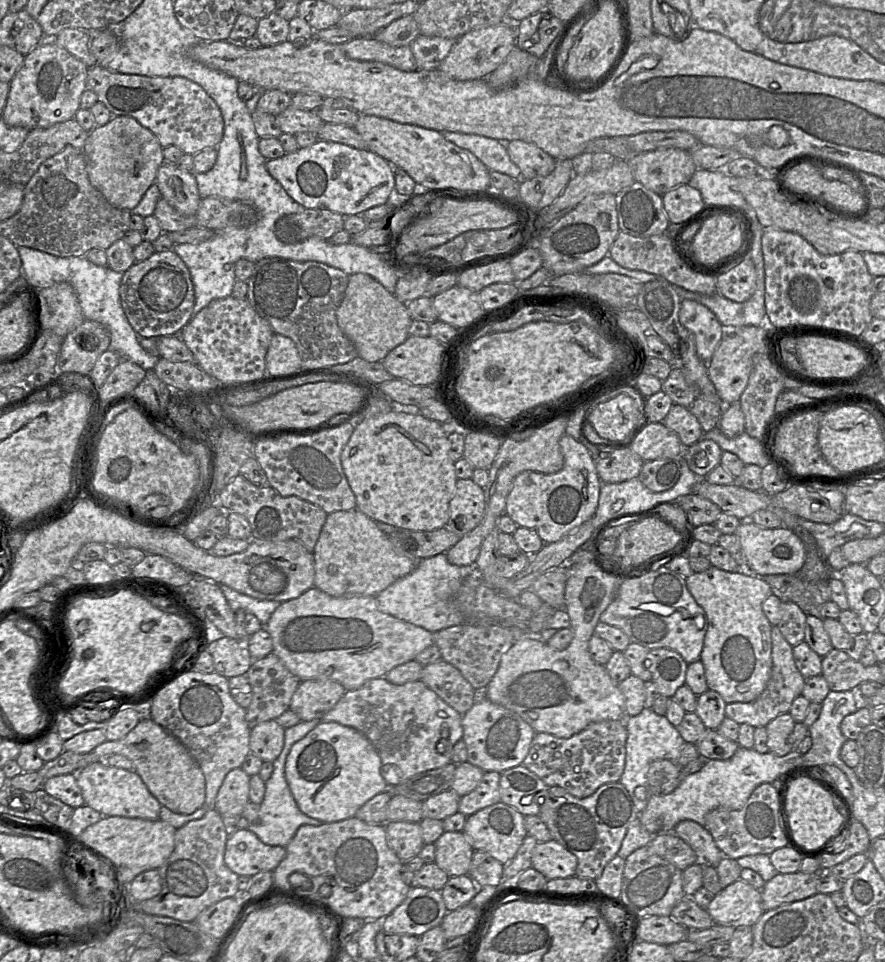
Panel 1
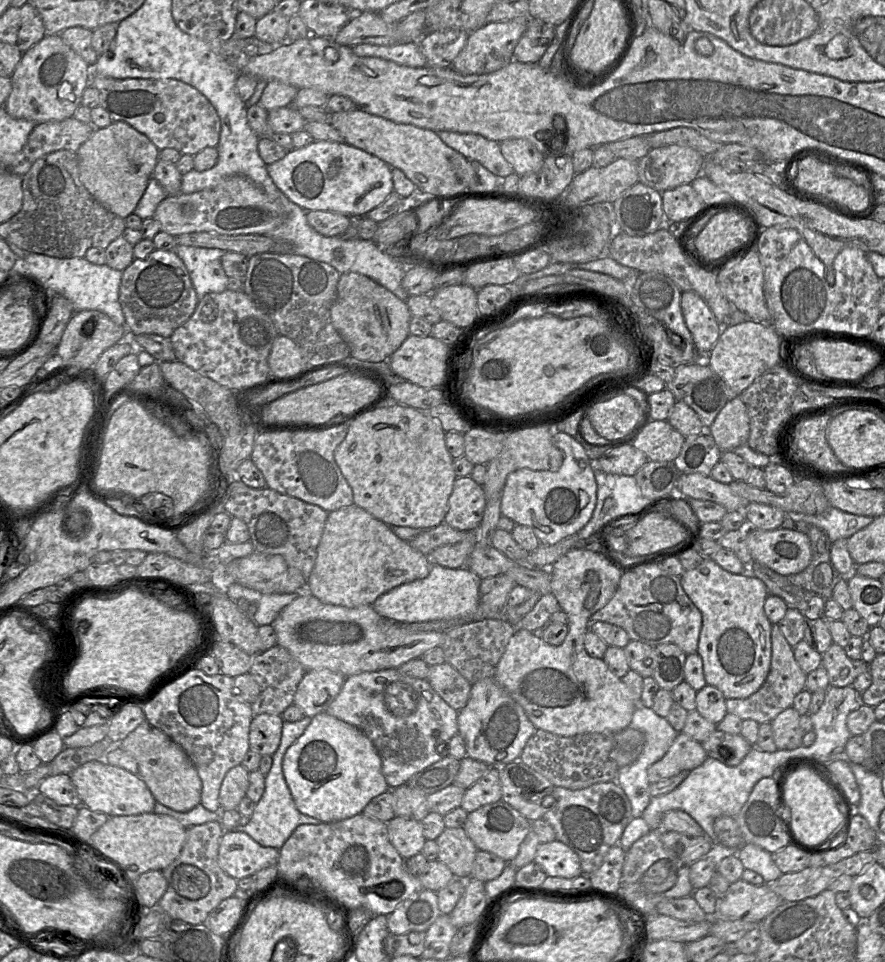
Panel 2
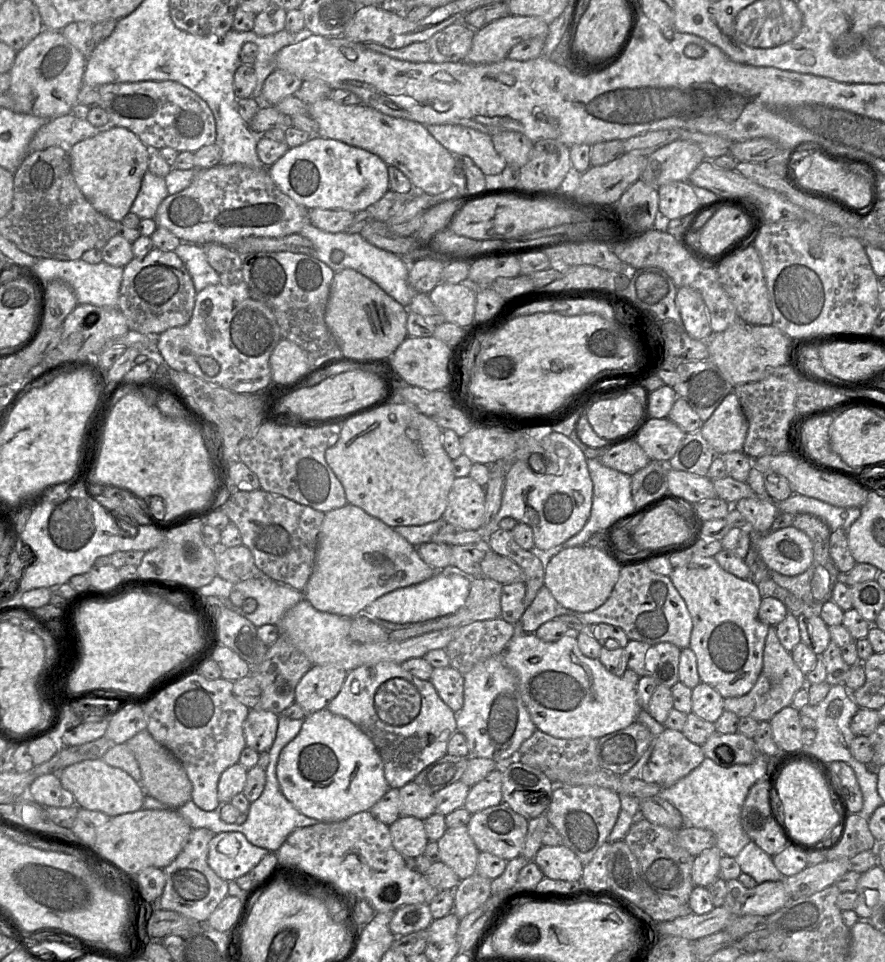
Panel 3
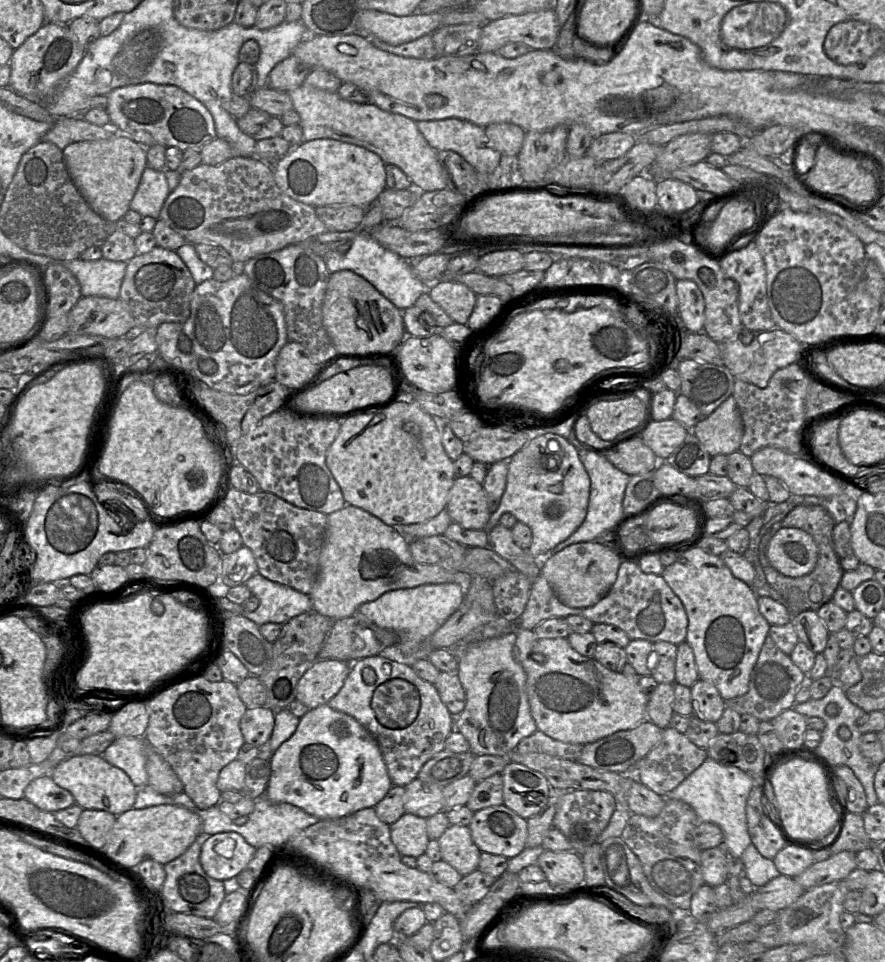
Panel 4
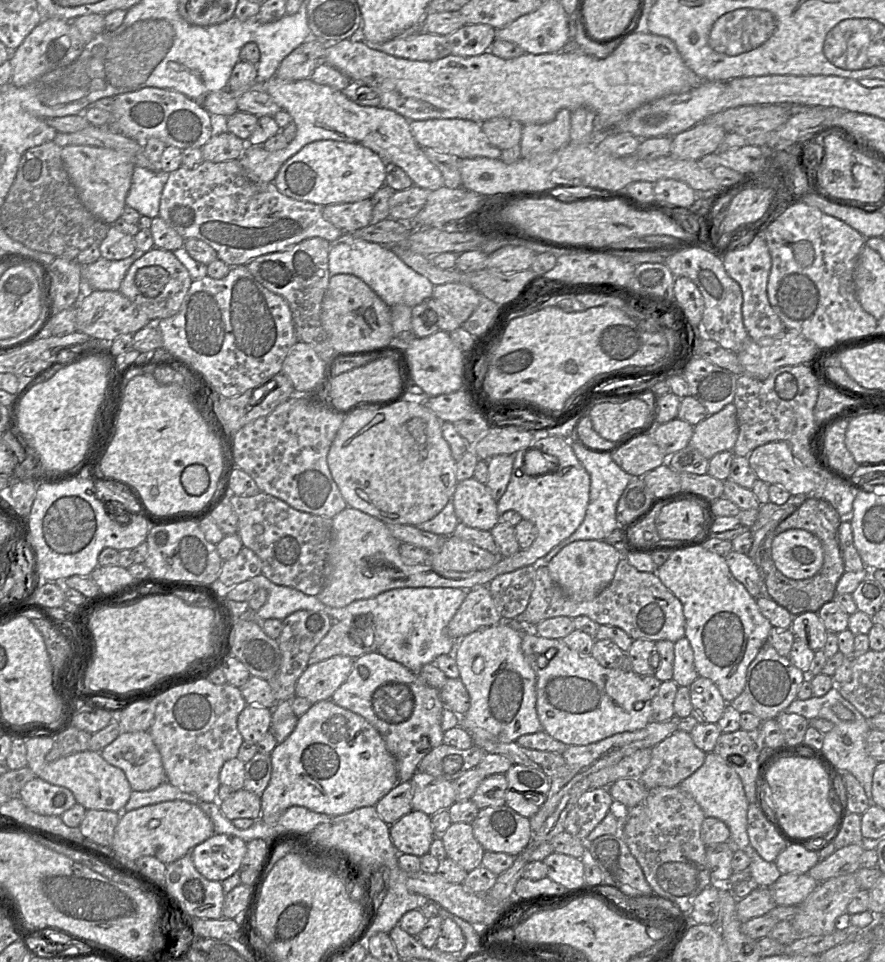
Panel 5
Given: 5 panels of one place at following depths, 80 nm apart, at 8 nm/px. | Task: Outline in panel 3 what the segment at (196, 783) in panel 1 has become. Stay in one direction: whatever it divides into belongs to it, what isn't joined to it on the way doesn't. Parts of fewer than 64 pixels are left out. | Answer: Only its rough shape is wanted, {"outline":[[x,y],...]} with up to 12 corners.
{"outline":[[147,729],[126,744],[146,795],[175,808],[192,800],[184,767]]}

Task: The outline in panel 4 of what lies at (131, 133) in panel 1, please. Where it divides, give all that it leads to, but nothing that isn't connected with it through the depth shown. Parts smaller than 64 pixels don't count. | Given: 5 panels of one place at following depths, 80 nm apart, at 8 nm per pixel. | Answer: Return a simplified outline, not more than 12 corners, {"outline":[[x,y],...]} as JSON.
{"outline":[[117,132],[63,157],[93,211],[122,219],[146,148]]}

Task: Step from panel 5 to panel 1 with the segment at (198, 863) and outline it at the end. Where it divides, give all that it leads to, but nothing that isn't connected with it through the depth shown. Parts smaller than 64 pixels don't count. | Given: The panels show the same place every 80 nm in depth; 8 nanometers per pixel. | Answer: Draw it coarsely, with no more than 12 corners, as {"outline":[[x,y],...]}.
{"outline":[[241,829],[228,836],[224,862],[239,876],[273,871],[285,847]]}

